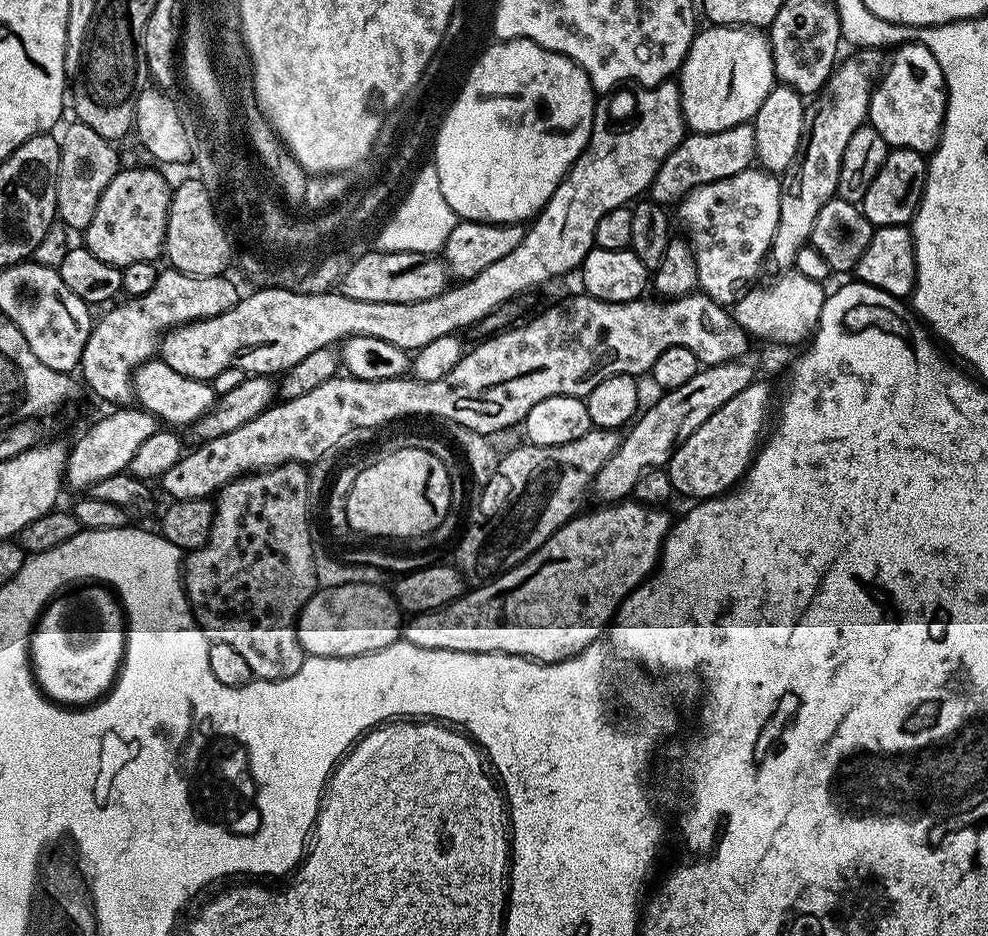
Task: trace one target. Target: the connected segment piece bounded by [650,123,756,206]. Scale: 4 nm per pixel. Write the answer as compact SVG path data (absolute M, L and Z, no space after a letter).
M751 123L717 132L692 132L685 135L683 142L664 159L658 174L654 174L651 199L663 206L675 205L698 186L745 172L747 168L753 167L755 159L756 147Z

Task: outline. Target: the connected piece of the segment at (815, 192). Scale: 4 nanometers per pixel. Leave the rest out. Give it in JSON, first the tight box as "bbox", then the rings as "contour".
{"bbox":[766,48,882,274],"contour":[[[862,48],[851,53],[837,63],[827,85],[819,97],[820,109],[811,113],[806,124],[806,139],[795,164],[783,173],[780,185],[780,205],[778,206],[778,230],[774,230],[772,245],[766,260],[772,263],[773,273],[779,274],[795,269],[795,258],[812,238],[814,222],[818,210],[836,196],[838,170],[842,166],[842,154],[854,130],[858,130],[868,119],[868,107],[872,89],[882,71],[882,56],[879,48]]]}

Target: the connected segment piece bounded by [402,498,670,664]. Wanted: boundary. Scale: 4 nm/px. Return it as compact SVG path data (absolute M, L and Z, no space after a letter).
M628 498L623 502L612 502L607 506L600 506L597 512L577 514L568 523L563 524L552 537L534 554L530 554L521 564L514 566L508 572L502 573L487 582L481 583L480 588L465 591L464 595L458 597L454 602L450 602L445 608L439 608L433 612L417 612L411 617L412 620L403 625L402 640L405 644L422 646L426 650L454 650L455 652L501 652L511 656L526 656L529 660L539 660L541 664L557 664L563 660L569 660L572 656L577 656L582 650L586 650L592 644L605 635L606 629L611 625L616 612L620 608L620 603L639 586L642 581L648 579L657 567L660 558L660 549L664 546L664 539L668 537L670 519L656 506L647 504L637 504L635 500Z

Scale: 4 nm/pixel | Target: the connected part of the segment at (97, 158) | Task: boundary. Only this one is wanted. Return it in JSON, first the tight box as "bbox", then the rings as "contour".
{"bbox":[56,123,121,230],"contour":[[[65,123],[64,133],[58,136],[60,157],[56,175],[56,215],[59,223],[69,230],[83,230],[90,226],[90,218],[94,218],[94,210],[98,210],[98,198],[102,198],[102,190],[110,186],[121,166],[116,153],[117,145],[113,141],[102,138],[102,134],[90,130],[90,126],[71,123]]]}

